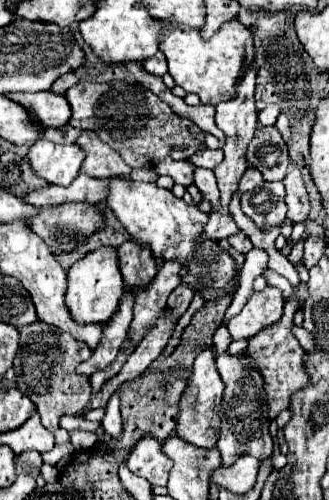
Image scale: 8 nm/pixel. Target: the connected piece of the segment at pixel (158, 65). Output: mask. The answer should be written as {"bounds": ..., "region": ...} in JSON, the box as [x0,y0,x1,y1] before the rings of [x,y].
{"bounds":[143,51,167,77],"region":[[[157,51],[151,59],[147,59],[147,61],[143,63],[143,67],[145,67],[145,71],[149,71],[151,75],[163,77],[163,75],[167,73],[167,59],[165,59],[165,55],[163,55],[161,51]]]}

